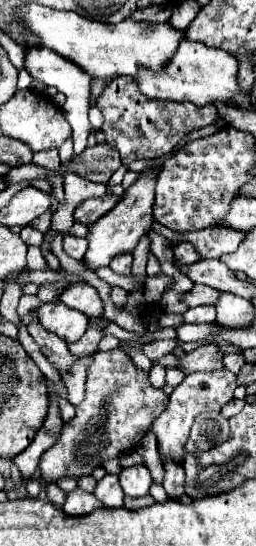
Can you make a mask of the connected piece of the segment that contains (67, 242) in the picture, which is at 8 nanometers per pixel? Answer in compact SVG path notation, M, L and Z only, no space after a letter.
M66 235L64 237L64 251L68 257L76 259L76 261L84 261L84 253L88 249L88 241L82 237L74 237L74 235Z

